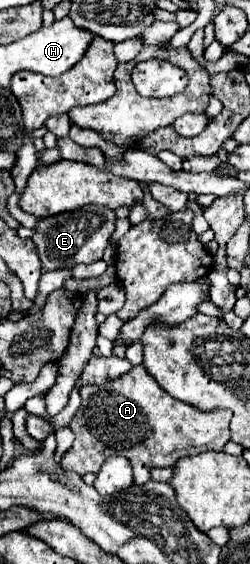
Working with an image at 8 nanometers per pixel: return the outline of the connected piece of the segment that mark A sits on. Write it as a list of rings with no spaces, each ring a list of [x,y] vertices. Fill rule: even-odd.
[[[134,366],[130,372],[102,386],[88,384],[80,388],[80,396],[82,404],[70,422],[76,440],[62,458],[62,468],[80,476],[88,472],[98,474],[104,460],[116,454],[130,460],[134,468],[134,484],[142,486],[148,482],[150,468],[166,468],[186,456],[206,450],[222,450],[230,440],[228,424],[232,410],[214,408],[204,412],[176,400],[164,392],[150,374],[146,374],[144,366]]]

